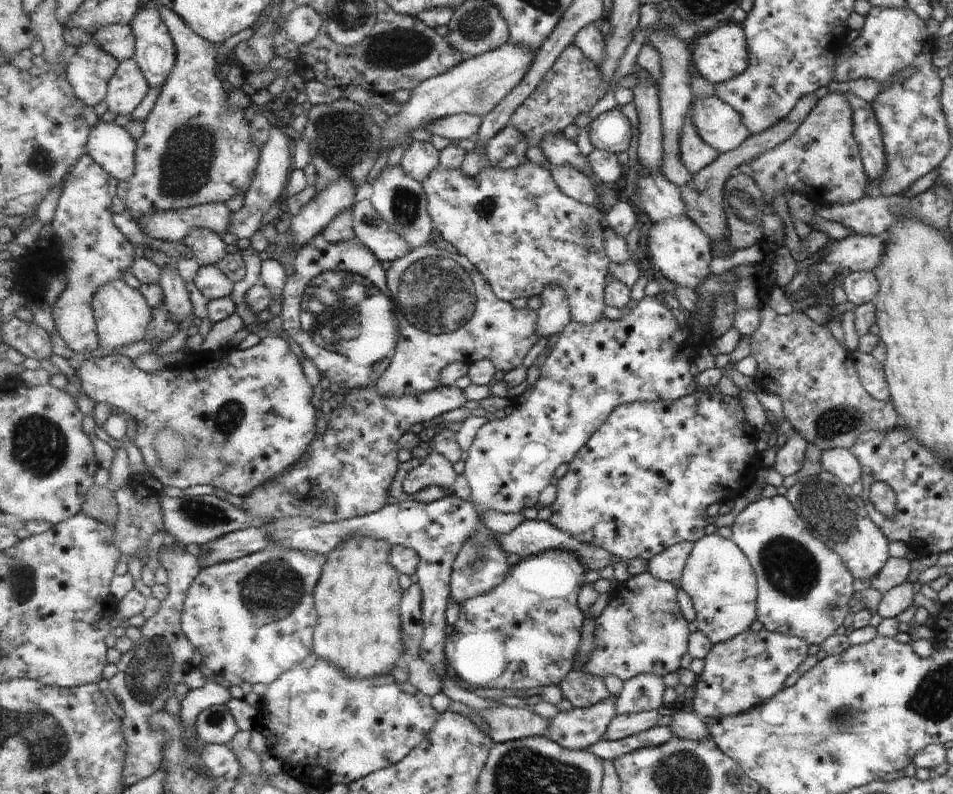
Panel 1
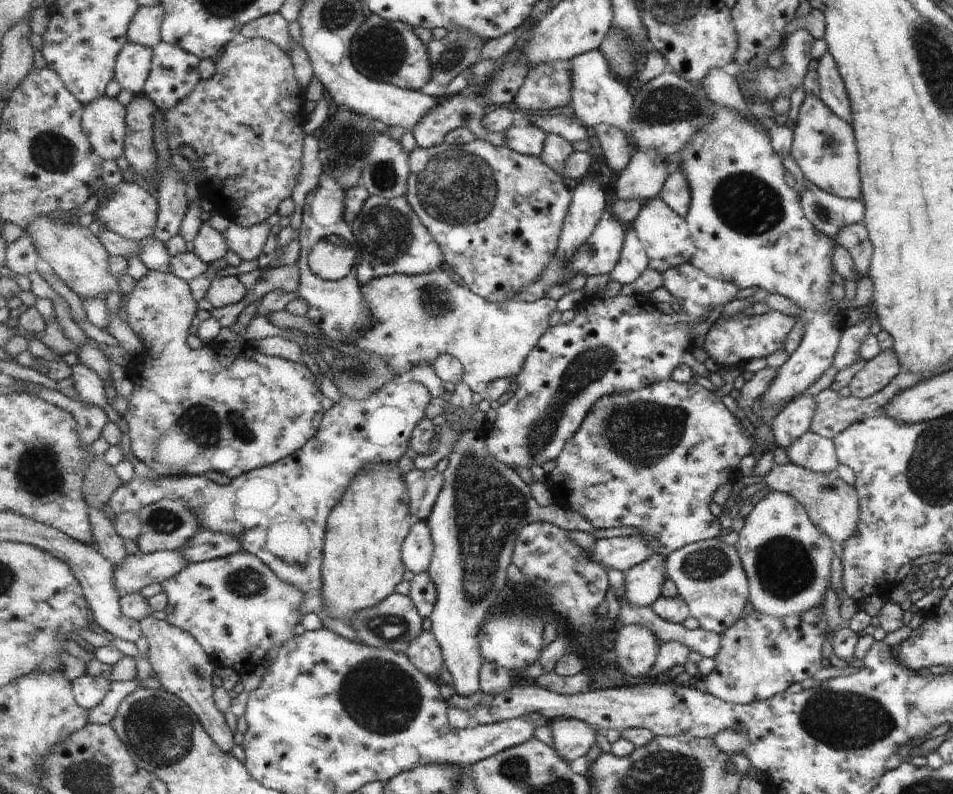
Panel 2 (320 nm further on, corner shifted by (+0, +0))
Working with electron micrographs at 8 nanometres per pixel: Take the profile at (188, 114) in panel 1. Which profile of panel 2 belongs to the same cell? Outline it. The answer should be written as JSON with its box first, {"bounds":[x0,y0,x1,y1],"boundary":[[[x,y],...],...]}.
{"bounds":[144,40,201,112],"boundary":[[[163,40],[157,46],[154,46],[153,52],[152,69],[146,80],[144,93],[163,112],[175,108],[195,90],[201,80],[201,76],[199,76],[201,59],[183,50],[182,47],[173,46]]]}

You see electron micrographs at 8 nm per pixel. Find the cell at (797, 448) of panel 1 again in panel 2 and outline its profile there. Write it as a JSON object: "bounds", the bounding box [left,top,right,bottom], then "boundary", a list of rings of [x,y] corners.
{"bounds":[771,395,816,448],"boundary":[[[799,395],[789,401],[771,420],[771,430],[777,446],[785,448],[799,435],[809,431],[816,402],[811,395]]]}

